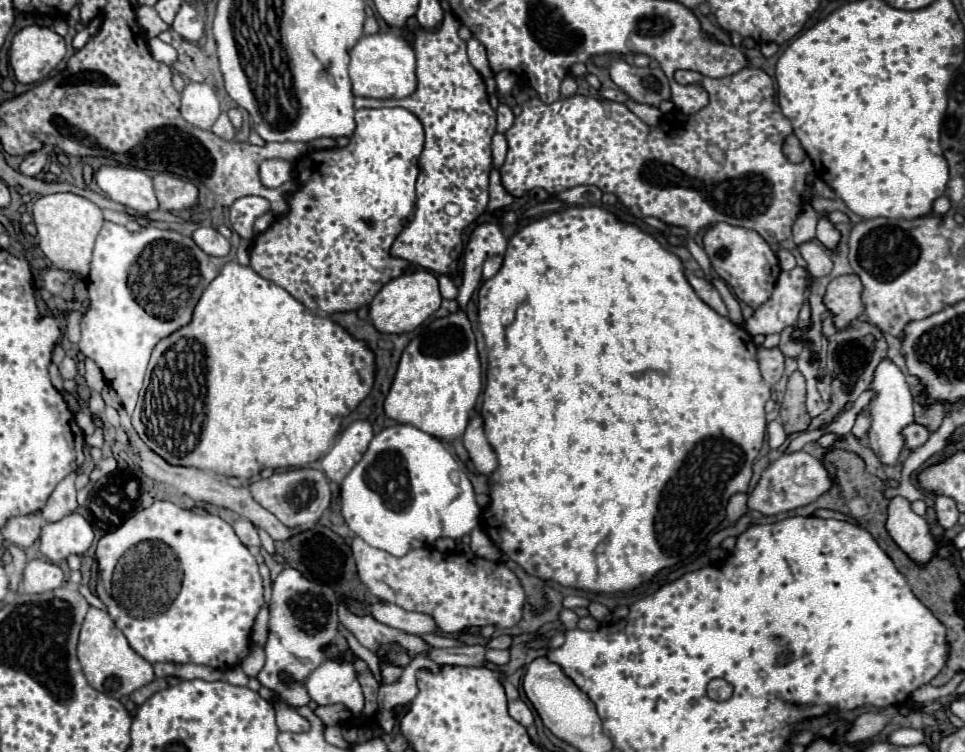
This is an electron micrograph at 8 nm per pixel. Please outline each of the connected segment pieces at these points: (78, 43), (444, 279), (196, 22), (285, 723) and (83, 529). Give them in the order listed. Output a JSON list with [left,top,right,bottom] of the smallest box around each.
[[72,19,100,51],[438,275,458,299],[172,3,204,41],[276,707,310,733],[40,513,94,563]]

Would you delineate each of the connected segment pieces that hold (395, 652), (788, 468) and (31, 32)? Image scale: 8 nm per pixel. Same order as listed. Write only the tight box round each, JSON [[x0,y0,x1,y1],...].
[[376,643,412,667],[748,451,830,517],[10,25,66,83]]

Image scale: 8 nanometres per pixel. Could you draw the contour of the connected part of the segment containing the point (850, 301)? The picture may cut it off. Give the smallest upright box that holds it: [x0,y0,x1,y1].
[824,275,864,329]

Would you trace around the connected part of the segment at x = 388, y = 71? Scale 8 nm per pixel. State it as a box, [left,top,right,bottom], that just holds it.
[350,31,416,99]

